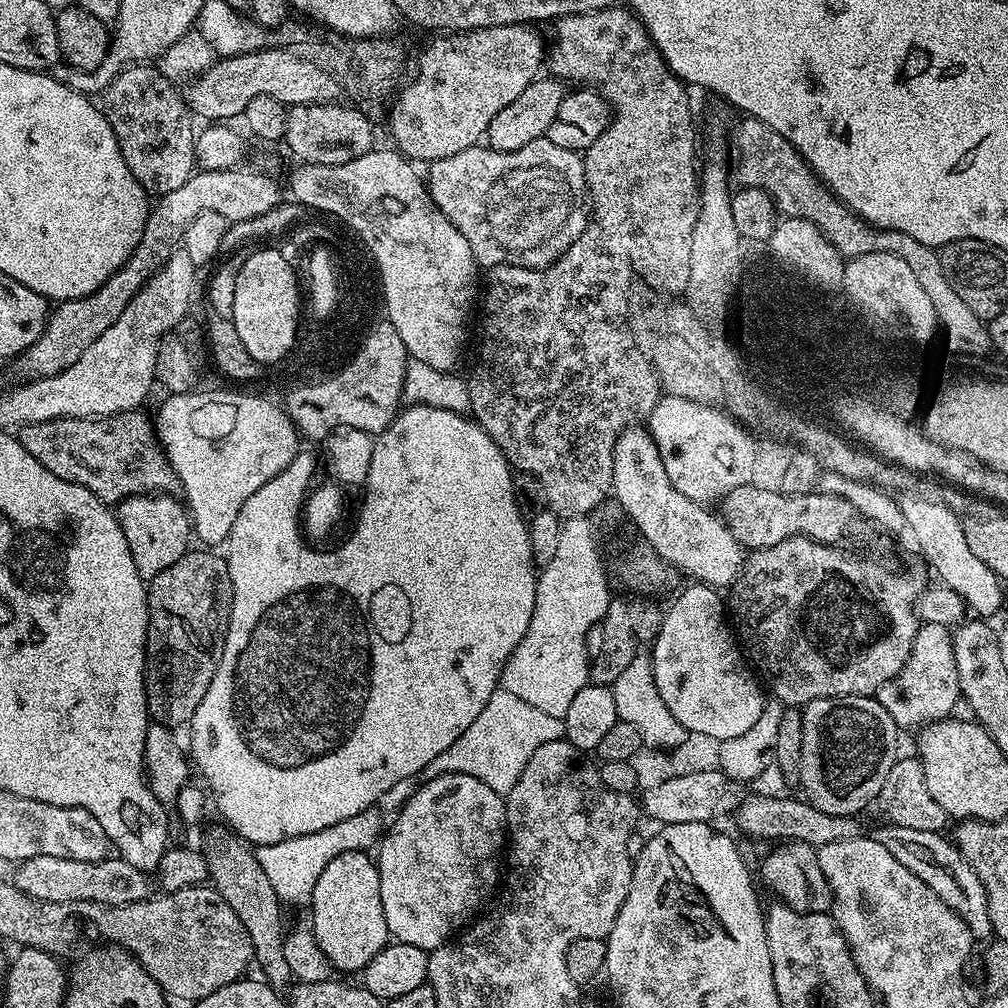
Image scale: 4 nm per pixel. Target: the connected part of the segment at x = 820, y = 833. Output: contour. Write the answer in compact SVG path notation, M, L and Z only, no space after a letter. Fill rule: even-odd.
M762 794L747 795L740 804L736 819L741 830L754 837L766 838L768 840L776 840L778 842L785 840L788 842L808 844L812 847L820 847L829 842L842 841L844 838L852 838L863 835L864 828L858 822L856 816L832 815L826 814L825 811L820 811L806 800L788 800L786 798L774 798L772 796L764 796Z

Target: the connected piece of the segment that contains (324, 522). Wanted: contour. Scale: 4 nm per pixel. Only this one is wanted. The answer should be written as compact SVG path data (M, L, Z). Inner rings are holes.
M372 466L366 476L332 476L332 478L308 476L308 480L304 480L304 488L300 488L294 517L296 540L300 540L300 548L304 548L304 552L312 552L312 556L332 556L332 552L348 548L348 544L356 540L356 532L360 532L360 520L364 520L364 508L368 508L368 492L372 492Z

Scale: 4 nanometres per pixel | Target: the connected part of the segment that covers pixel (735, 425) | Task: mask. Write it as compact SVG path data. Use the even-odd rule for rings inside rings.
M664 394L661 395L659 402L657 402L655 410L646 417L646 424L651 431L654 442L658 446L658 450L660 451L662 466L666 466L666 474L670 476L670 482L674 486L674 490L678 490L678 494L686 494L686 498L690 498L694 502L698 502L705 506L712 506L723 500L724 495L726 495L731 488L737 488L740 486L741 481L748 479L748 473L750 469L752 469L751 441L754 436L751 431L744 427L743 424L728 415L723 408L712 407L709 404L699 404L696 401L691 401L690 398L674 397Z

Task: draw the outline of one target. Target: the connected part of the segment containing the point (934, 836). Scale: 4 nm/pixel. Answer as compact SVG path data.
M889 823L877 827L876 830L880 836L872 836L873 839L882 842L882 846L885 846L906 870L917 875L942 902L954 909L968 923L973 937L980 939L993 933L985 887L973 868L962 858L960 849L949 837L946 838L947 835L936 831L907 829L906 826L899 827Z

